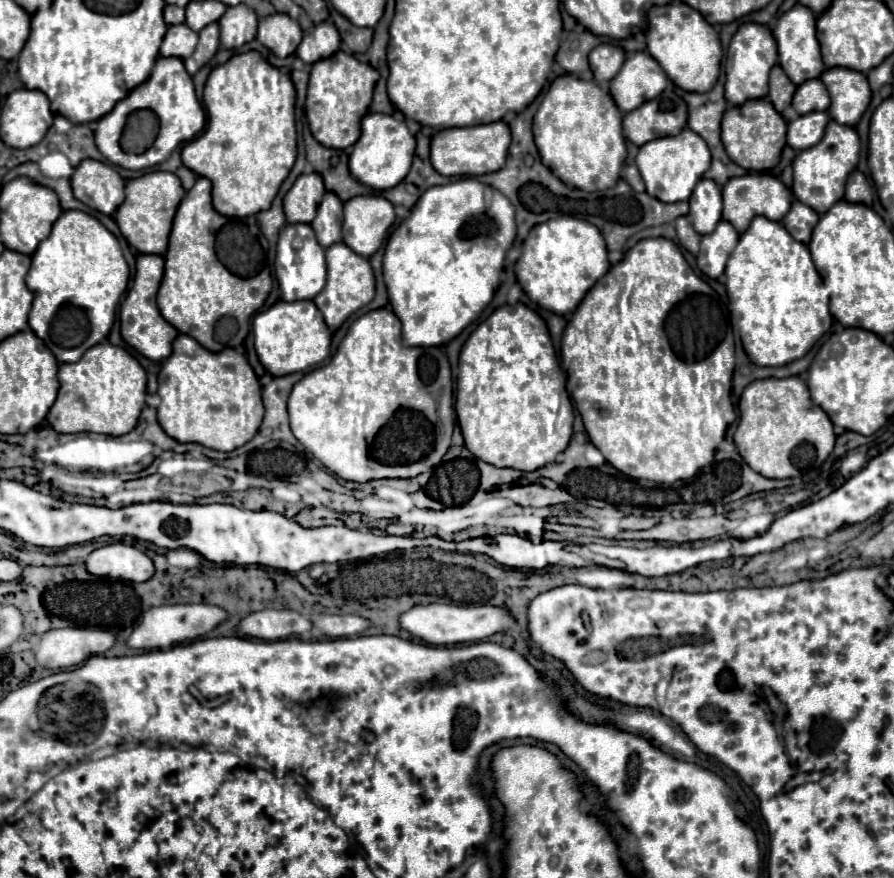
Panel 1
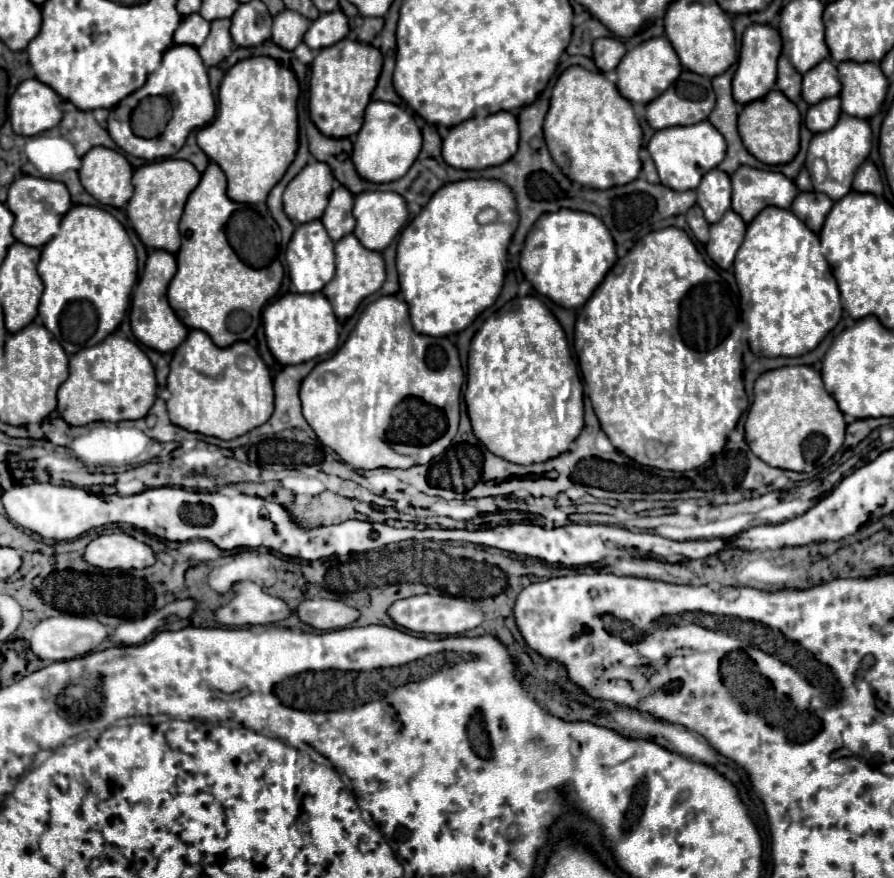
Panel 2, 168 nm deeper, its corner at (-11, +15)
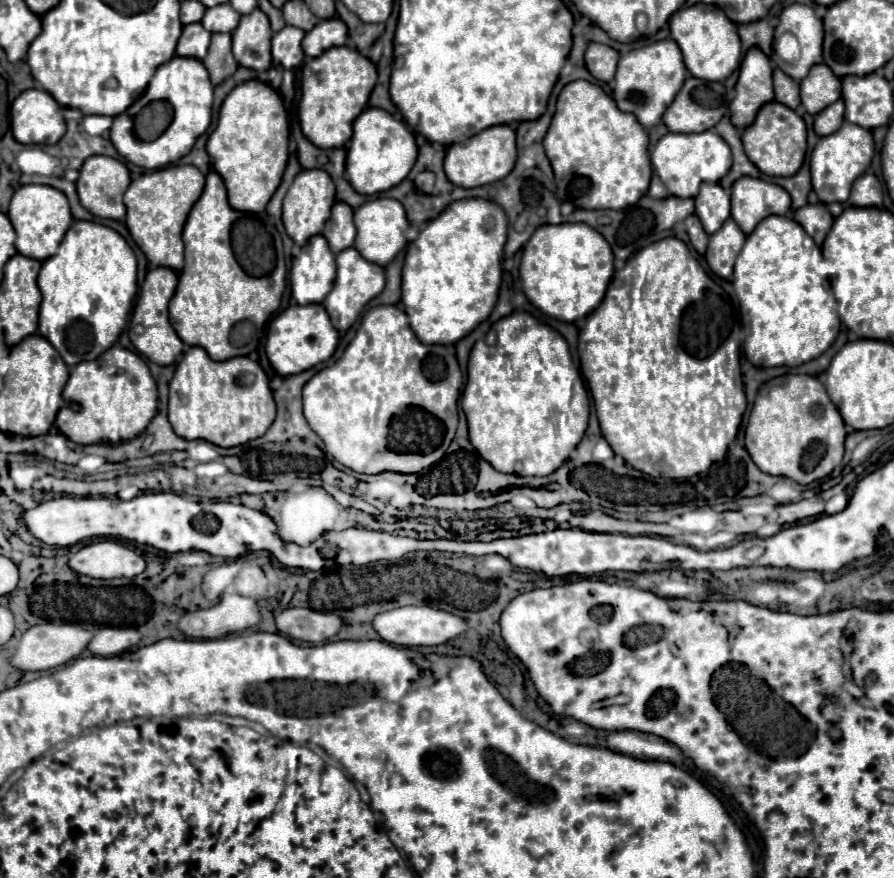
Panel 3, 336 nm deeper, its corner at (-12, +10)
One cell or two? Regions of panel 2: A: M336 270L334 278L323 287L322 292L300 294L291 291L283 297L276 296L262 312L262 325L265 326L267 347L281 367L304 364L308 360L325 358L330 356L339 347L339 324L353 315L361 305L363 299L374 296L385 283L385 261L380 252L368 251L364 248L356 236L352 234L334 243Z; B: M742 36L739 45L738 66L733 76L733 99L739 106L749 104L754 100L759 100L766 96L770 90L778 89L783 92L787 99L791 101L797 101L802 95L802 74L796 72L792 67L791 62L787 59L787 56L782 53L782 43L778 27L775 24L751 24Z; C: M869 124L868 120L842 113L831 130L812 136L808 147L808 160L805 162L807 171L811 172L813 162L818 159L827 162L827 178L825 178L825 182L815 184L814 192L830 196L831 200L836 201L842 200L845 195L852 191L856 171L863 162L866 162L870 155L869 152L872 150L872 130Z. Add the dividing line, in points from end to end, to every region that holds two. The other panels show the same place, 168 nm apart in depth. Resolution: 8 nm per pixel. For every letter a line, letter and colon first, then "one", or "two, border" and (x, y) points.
A: two, border (321, 293), (326, 297), (339, 323)
B: two, border (782, 53), (777, 58), (776, 88)
C: one

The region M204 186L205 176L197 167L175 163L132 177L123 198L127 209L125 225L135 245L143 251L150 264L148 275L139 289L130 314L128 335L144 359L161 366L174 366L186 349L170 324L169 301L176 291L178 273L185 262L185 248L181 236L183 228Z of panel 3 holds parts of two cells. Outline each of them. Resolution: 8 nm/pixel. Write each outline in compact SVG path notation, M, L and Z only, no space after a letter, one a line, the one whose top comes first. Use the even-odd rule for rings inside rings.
M175 163L132 177L123 198L127 209L124 222L135 245L148 259L150 267L169 267L177 273L183 269L185 248L181 235L188 214L200 198L204 186L205 176L194 165Z
M150 267L137 294L128 322L128 335L137 352L144 359L161 366L174 366L186 349L169 318L169 301L176 291L178 278L179 274L169 267Z

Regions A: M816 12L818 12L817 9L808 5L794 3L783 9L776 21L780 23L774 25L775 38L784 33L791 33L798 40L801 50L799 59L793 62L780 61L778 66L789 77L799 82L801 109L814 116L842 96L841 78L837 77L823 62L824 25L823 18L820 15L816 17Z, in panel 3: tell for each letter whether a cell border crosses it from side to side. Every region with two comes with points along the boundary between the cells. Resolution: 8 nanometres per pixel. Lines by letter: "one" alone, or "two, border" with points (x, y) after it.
A: two, border (822, 62), (815, 64), (798, 81)

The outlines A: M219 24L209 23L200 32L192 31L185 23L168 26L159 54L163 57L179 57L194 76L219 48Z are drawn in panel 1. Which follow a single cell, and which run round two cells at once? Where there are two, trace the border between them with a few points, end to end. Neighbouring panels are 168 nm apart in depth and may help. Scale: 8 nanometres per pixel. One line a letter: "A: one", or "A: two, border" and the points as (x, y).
A: two, border (199, 32), (194, 49), (187, 57), (182, 59)

